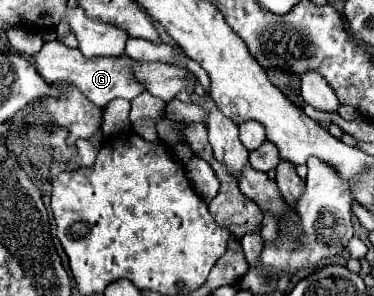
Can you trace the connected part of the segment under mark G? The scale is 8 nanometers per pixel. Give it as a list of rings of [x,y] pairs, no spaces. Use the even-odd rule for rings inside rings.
[[[49,41],[35,55],[37,71],[47,83],[69,83],[77,87],[93,105],[107,107],[109,101],[123,97],[127,101],[135,99],[145,91],[145,85],[133,75],[135,61],[127,55],[121,57],[85,57],[79,49],[69,49],[61,41]]]

